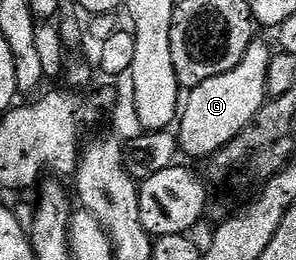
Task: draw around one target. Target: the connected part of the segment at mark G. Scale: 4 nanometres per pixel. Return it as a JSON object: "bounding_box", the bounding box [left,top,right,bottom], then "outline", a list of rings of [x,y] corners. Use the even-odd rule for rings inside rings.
{"bounding_box":[177,42,273,158],"outline":[[[253,42],[245,58],[233,70],[201,82],[201,86],[190,89],[181,104],[181,115],[177,120],[177,139],[182,155],[211,158],[227,144],[242,134],[255,115],[269,100],[267,71],[273,55],[260,42]]]}

